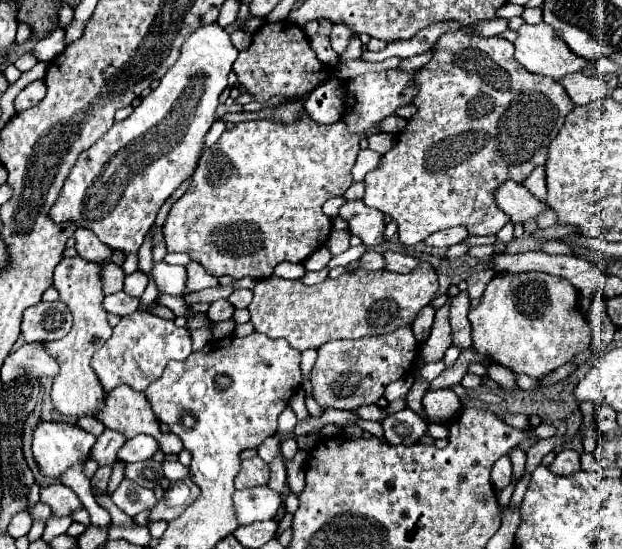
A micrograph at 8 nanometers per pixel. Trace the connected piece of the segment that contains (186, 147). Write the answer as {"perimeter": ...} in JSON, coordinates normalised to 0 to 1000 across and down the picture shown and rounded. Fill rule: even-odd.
{"perimeter":[[[349,42],[310,56],[297,71],[281,118],[275,118],[256,148],[256,158],[246,162],[243,173],[230,177],[204,217],[185,224],[153,264],[127,282],[121,304],[111,311],[108,330],[101,333],[92,366],[79,384],[79,395],[88,406],[121,406],[124,413],[146,417],[162,443],[201,461],[201,479],[195,486],[204,501],[220,494],[223,450],[230,446],[233,424],[246,410],[256,377],[297,326],[310,319],[317,304],[330,246],[349,217],[346,199],[352,191],[352,173],[365,158],[365,137],[381,100],[384,93],[371,82],[368,60],[362,60]]]}

